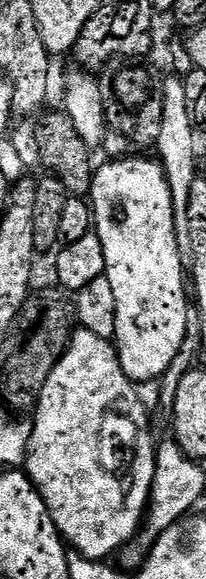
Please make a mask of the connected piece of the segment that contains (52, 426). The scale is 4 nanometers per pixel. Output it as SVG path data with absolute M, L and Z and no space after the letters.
M77 328L73 332L72 340L68 342L68 349L62 356L60 362L50 371L50 379L46 379L46 387L42 387L40 399L36 402L34 418L31 422L32 437L28 441L28 455L26 458L26 472L32 479L36 490L40 492L42 499L52 521L61 538L81 557L87 557L90 561L103 562L108 556L115 554L124 548L129 541L135 538L142 528L142 522L146 516L148 497L152 493L154 471L156 470L156 445L152 441L152 433L148 430L148 409L140 398L137 386L122 371L122 363L116 354L116 346L107 337L99 337L90 332L89 329Z

